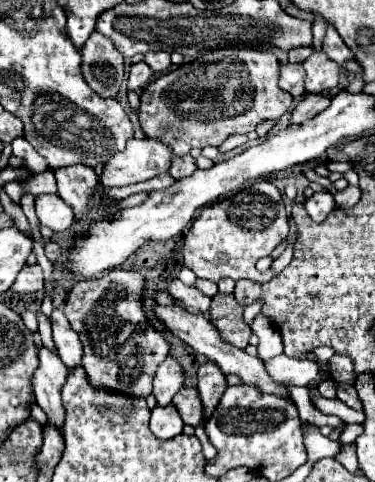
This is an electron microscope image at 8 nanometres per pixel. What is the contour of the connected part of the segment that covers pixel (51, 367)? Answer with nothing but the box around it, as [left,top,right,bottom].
[32,345,68,431]

